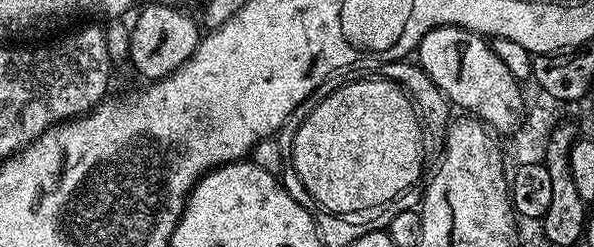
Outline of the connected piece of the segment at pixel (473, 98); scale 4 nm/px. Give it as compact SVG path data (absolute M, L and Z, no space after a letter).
M434 26L420 40L416 61L428 72L436 88L440 88L447 103L458 105L462 109L459 111L479 118L491 131L510 136L521 125L523 108L519 79L504 68L483 35L459 26Z

